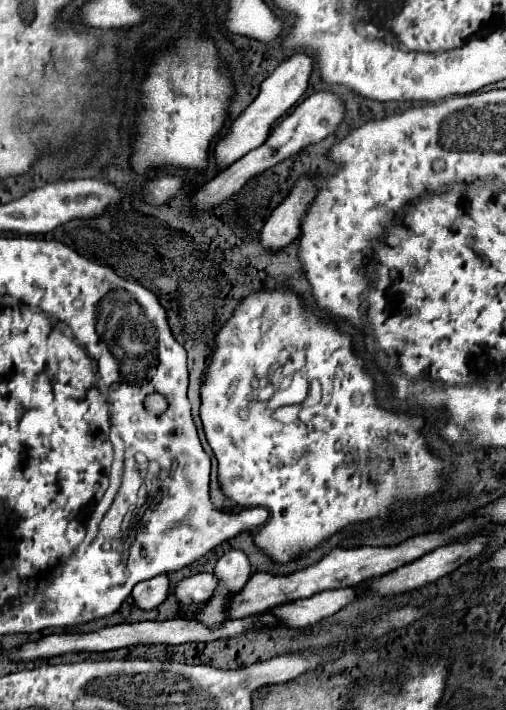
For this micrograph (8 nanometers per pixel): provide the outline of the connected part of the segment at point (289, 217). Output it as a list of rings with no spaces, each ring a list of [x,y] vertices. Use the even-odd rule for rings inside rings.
[[[300,177],[290,195],[272,211],[270,219],[262,227],[260,243],[266,251],[280,251],[300,235],[300,217],[314,193],[316,189],[312,187],[310,177]]]

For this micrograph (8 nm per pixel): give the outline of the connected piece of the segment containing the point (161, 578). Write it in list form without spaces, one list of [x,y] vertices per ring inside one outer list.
[[[158,575],[148,581],[142,581],[134,587],[132,597],[140,609],[154,609],[160,603],[166,601],[170,595],[170,577],[168,575]]]

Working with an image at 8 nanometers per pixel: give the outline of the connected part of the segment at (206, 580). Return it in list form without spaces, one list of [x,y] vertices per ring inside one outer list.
[[[196,573],[188,579],[182,579],[174,591],[176,591],[180,605],[184,605],[190,601],[198,603],[198,601],[210,599],[216,587],[218,587],[218,579],[214,577],[214,573]]]

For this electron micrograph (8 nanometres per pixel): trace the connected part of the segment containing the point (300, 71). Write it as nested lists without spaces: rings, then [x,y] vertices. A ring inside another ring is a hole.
[[[294,53],[288,61],[284,61],[282,65],[276,67],[276,71],[260,85],[258,97],[246,107],[246,111],[242,115],[238,115],[232,121],[230,129],[218,139],[218,143],[214,147],[214,159],[216,159],[216,167],[218,169],[230,167],[240,157],[244,157],[252,149],[260,147],[268,139],[272,123],[280,115],[284,115],[300,99],[300,95],[306,91],[310,73],[312,73],[312,59],[308,55],[304,55],[304,53]]]

